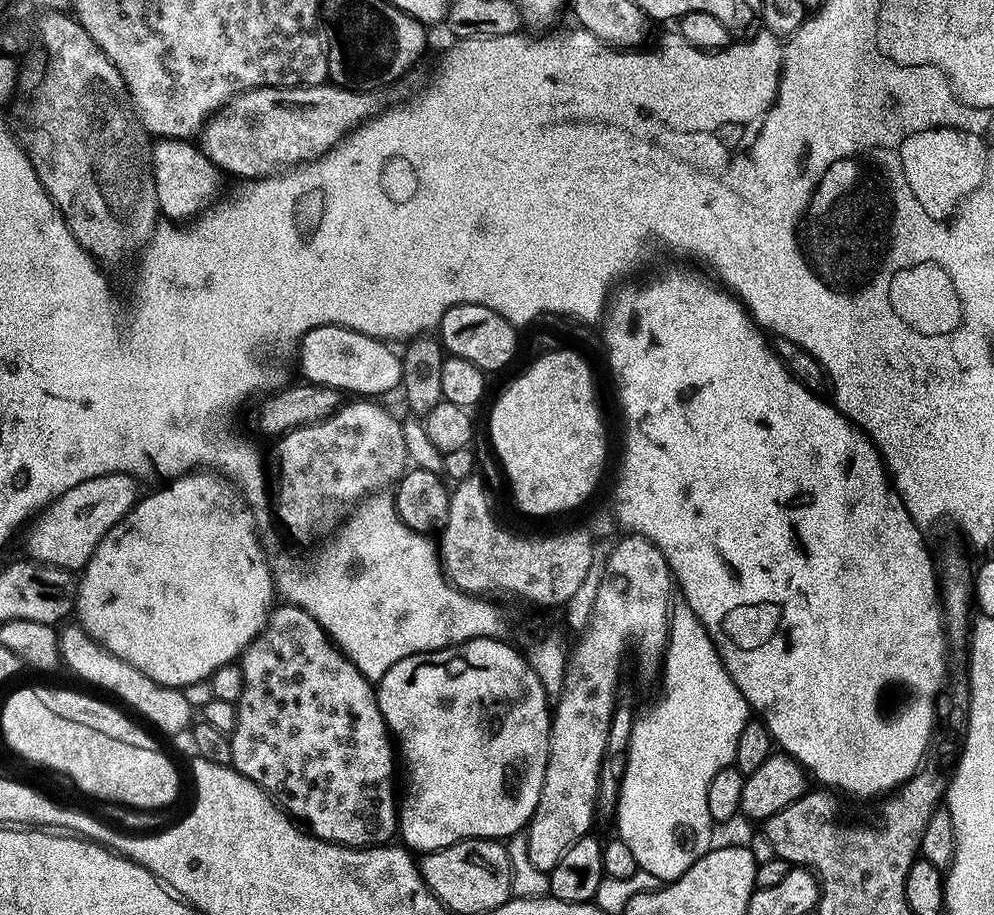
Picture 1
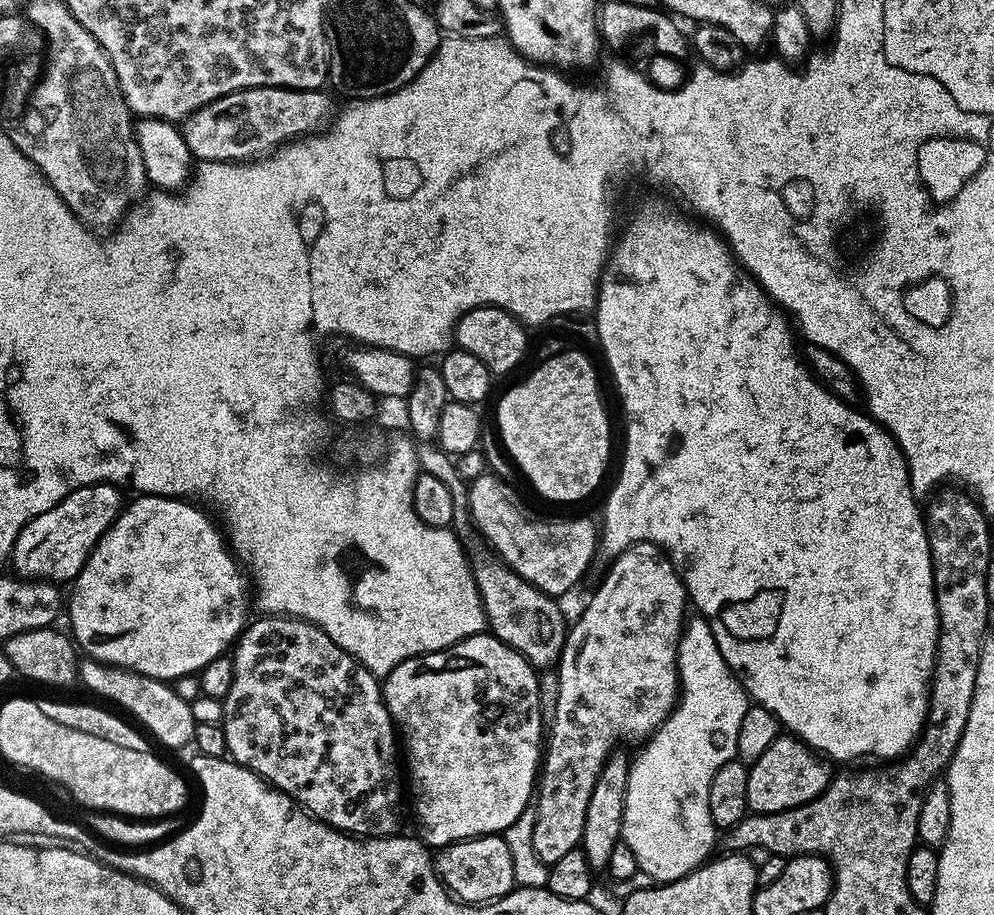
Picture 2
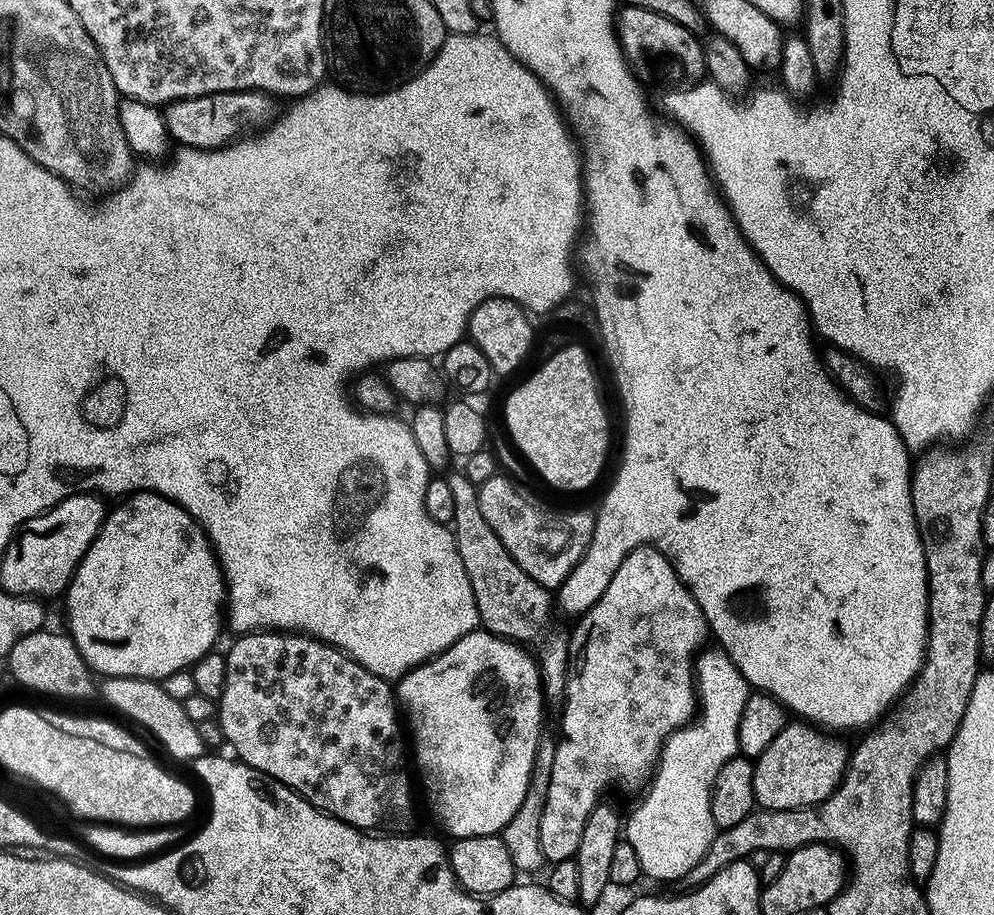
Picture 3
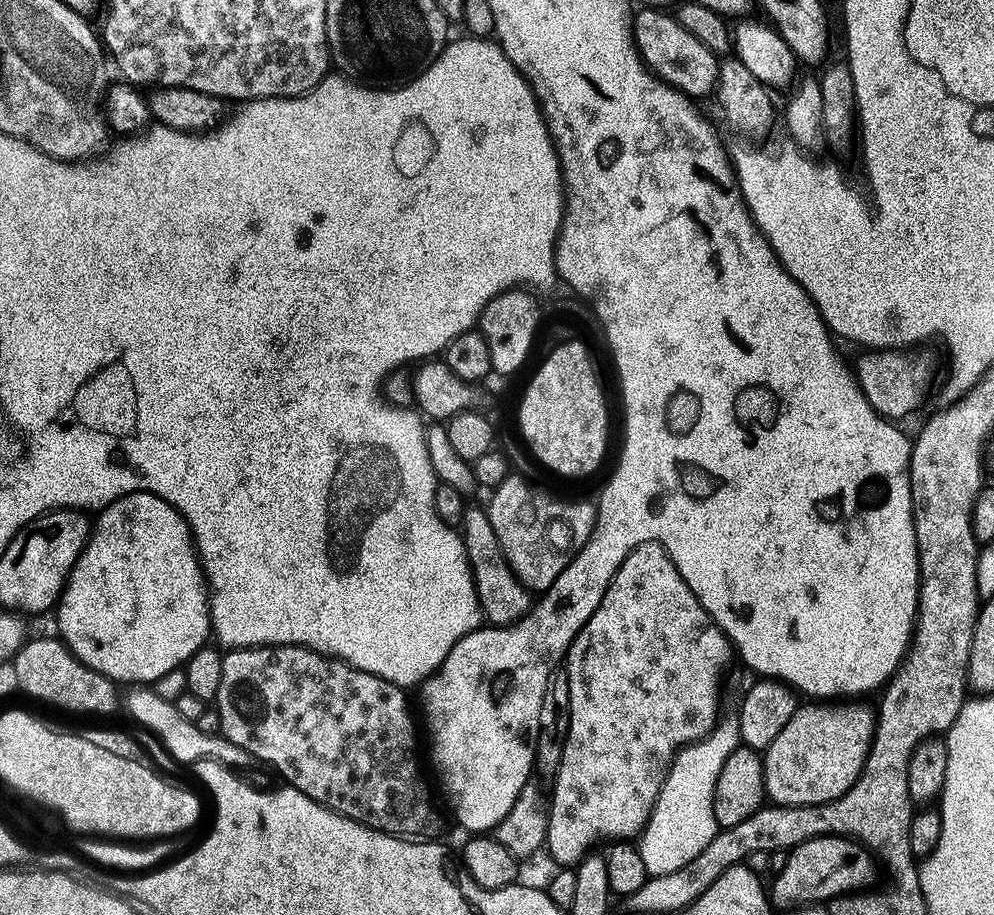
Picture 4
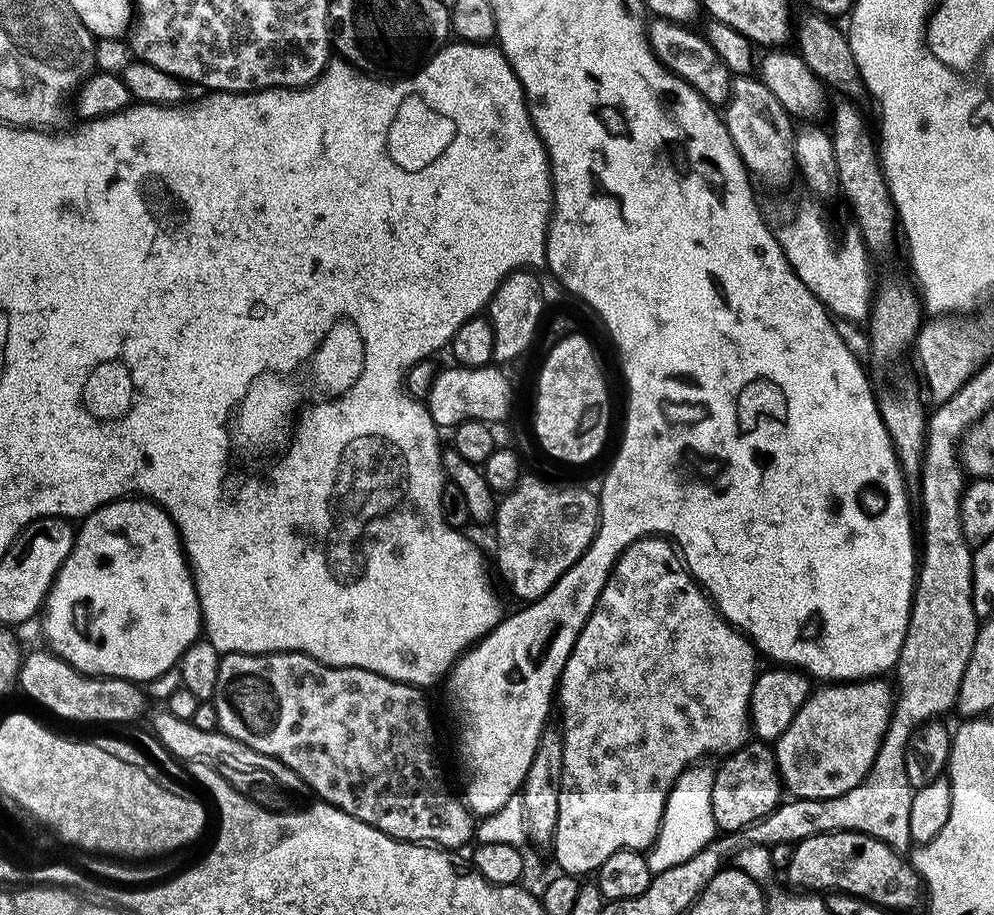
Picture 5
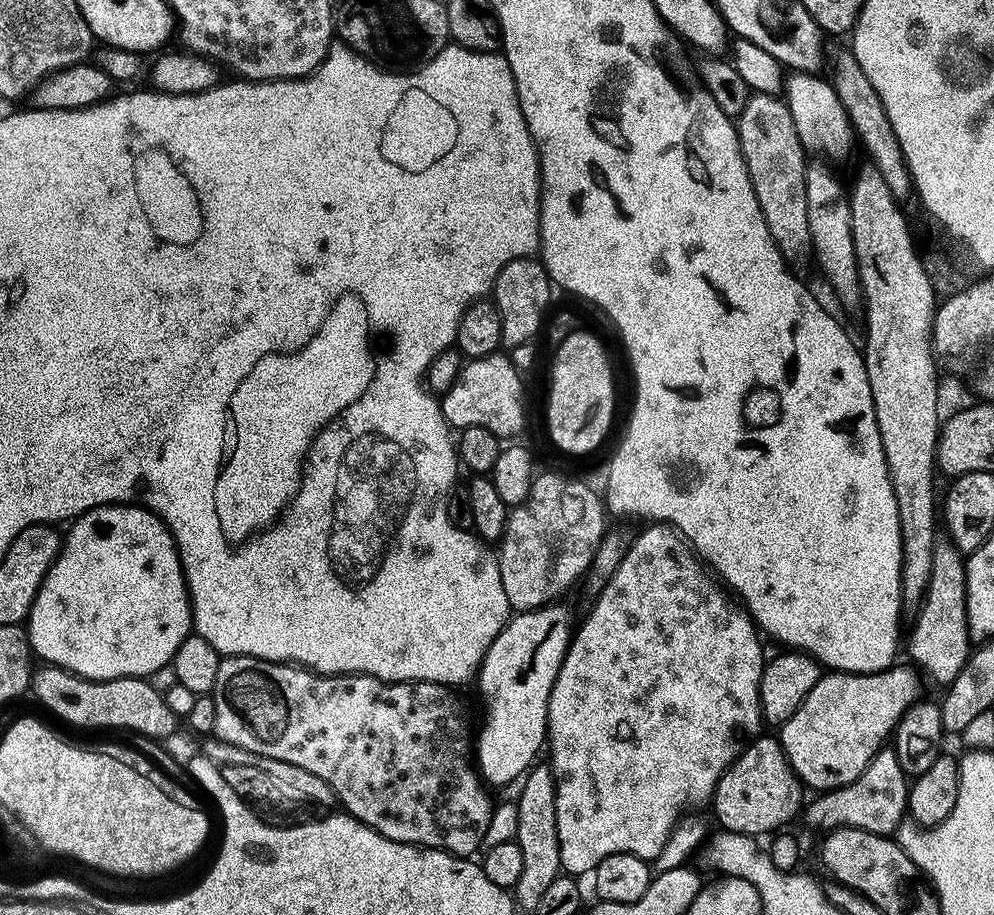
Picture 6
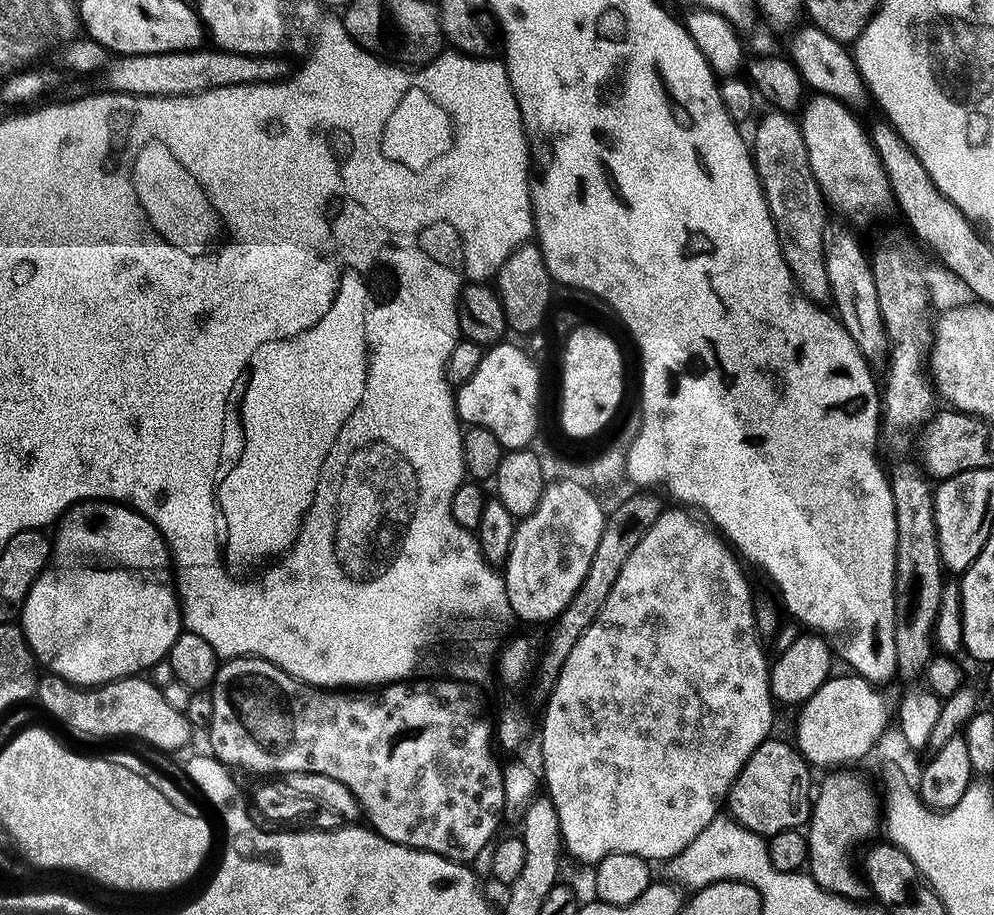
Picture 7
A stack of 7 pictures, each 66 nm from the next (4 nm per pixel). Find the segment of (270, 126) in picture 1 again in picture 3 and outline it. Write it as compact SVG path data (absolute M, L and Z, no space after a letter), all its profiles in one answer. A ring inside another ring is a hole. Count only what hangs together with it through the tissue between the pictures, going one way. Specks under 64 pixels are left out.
M215 92L163 105L171 139L186 148L225 148L245 134L265 127L277 115L273 97L266 92Z

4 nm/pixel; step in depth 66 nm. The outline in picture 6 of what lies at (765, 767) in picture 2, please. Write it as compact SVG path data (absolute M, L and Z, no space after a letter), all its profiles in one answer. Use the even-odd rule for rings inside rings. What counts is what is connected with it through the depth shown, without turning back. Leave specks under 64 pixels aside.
M893 666L885 668L883 672L838 672L828 670L821 675L820 680L806 694L802 706L794 710L794 714L785 724L779 725L778 739L784 748L786 758L805 789L816 788L817 793L829 792L854 783L870 766L875 755L885 747L884 740L893 735L894 722L903 716L907 708L921 699L925 681L915 667L899 668Z

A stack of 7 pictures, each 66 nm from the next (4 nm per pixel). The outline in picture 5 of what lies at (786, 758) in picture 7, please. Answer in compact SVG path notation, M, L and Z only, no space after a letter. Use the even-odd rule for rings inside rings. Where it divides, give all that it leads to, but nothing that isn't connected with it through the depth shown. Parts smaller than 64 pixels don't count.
M753 739L738 751L727 753L720 762L720 768L718 764L715 769L714 786L710 790L710 806L714 810L716 827L721 833L740 832L766 818L782 803L776 753L765 741Z

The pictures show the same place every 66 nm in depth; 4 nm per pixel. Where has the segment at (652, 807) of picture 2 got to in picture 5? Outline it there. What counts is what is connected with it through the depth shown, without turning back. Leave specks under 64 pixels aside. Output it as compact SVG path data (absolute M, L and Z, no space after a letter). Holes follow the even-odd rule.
M697 762L679 776L666 798L666 806L662 814L660 829L656 841L647 849L648 865L652 873L670 870L670 866L679 866L686 858L694 858L698 850L702 850L716 839L718 829L714 822L714 810L710 806L710 790L716 777L713 765L708 762Z

